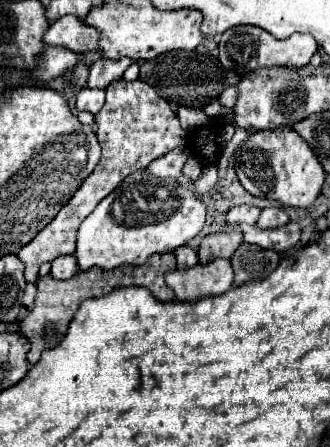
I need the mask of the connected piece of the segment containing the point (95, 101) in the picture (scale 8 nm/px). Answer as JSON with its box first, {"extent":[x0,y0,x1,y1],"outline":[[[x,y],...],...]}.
{"extent":[76,88,104,114],"outline":[[[84,88],[82,92],[76,94],[76,108],[78,110],[86,110],[90,114],[96,114],[96,112],[100,112],[102,106],[104,106],[104,90]]]}

